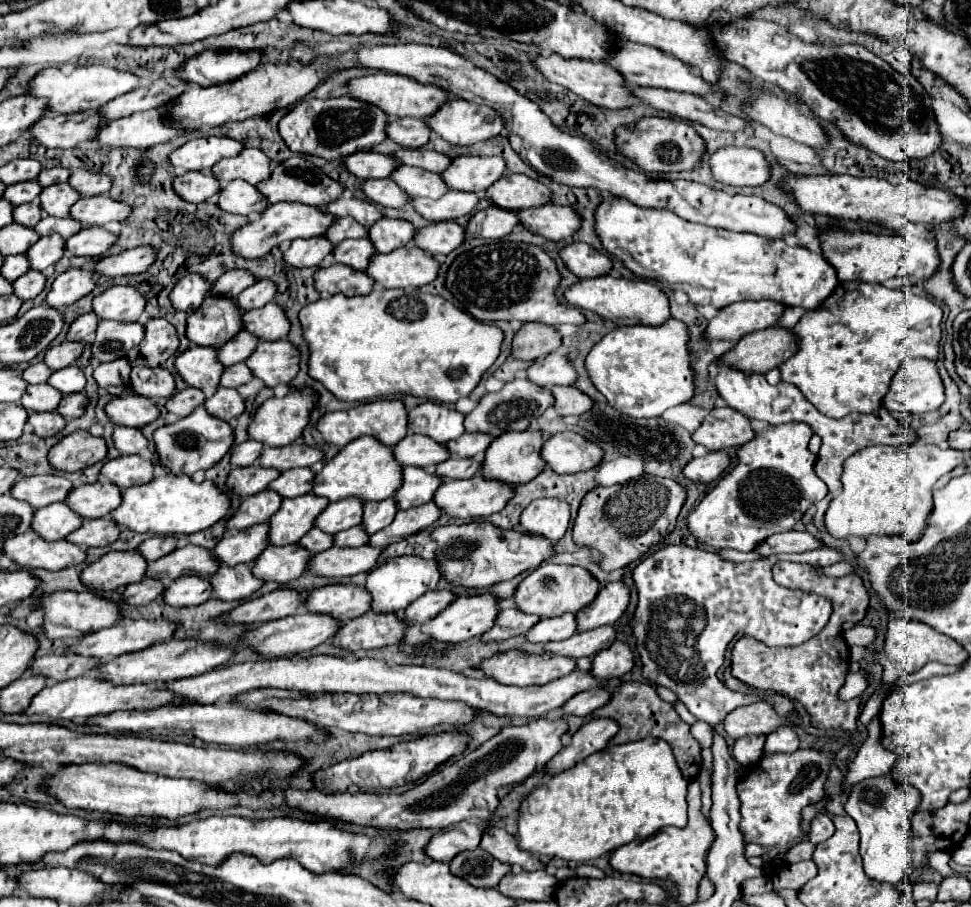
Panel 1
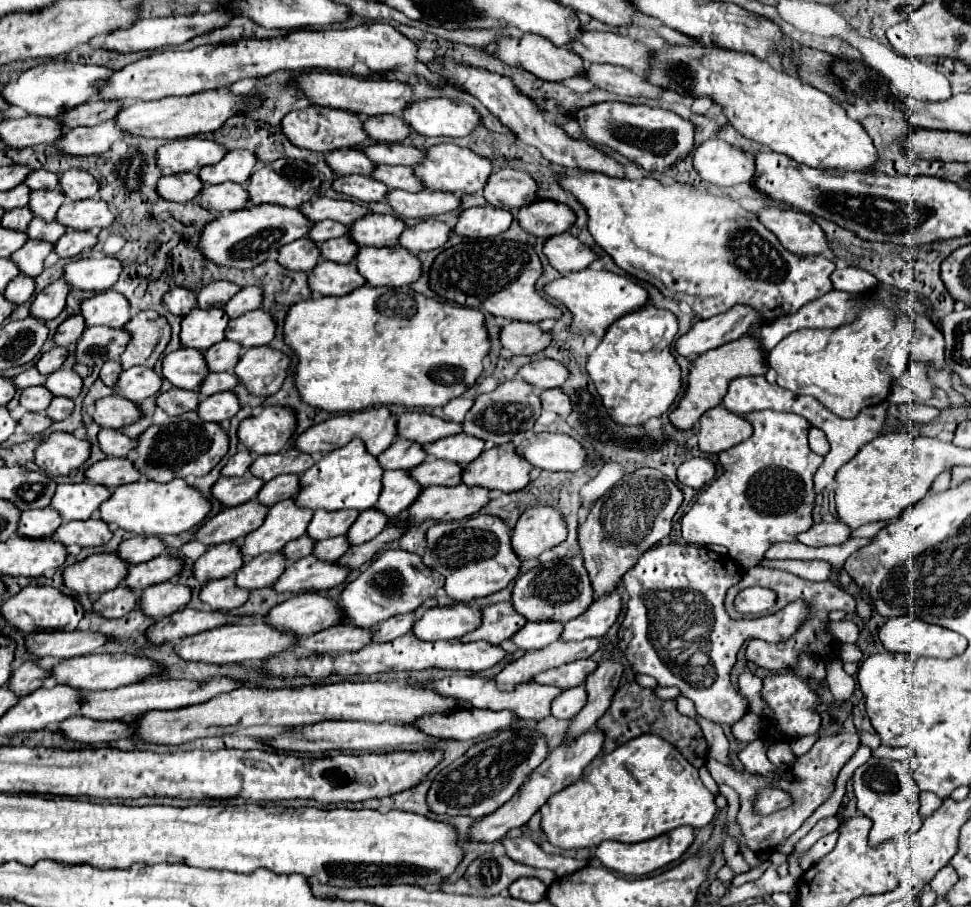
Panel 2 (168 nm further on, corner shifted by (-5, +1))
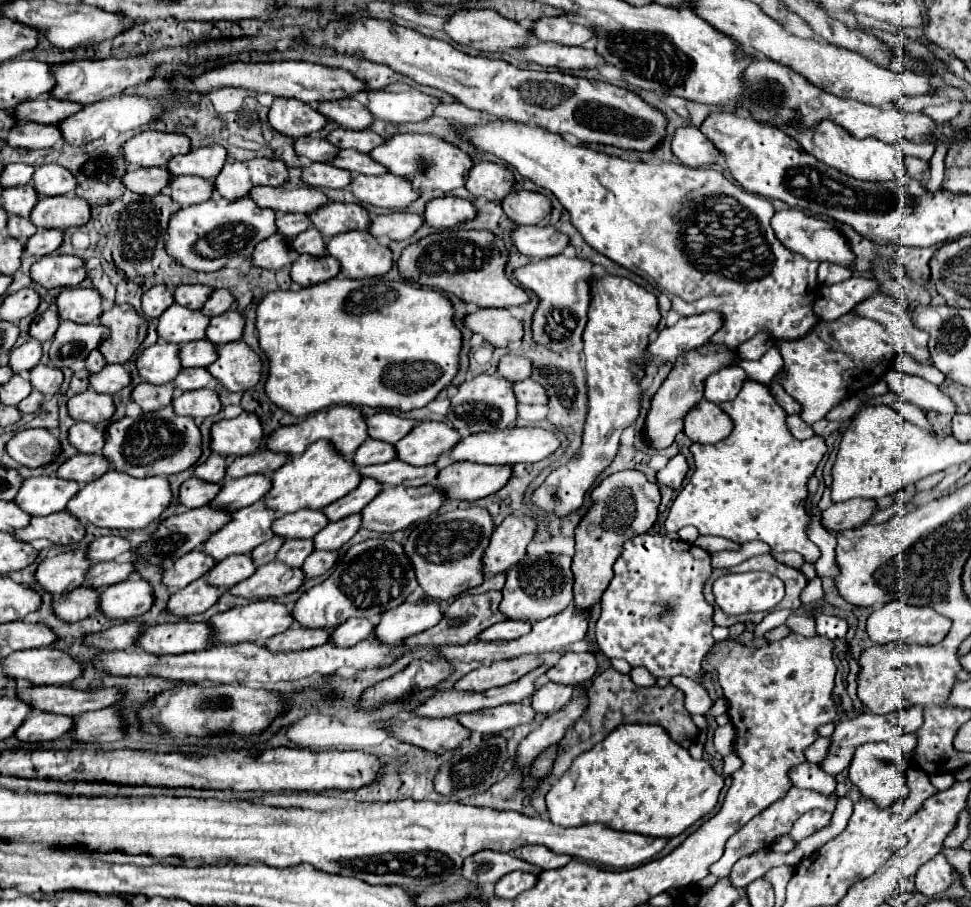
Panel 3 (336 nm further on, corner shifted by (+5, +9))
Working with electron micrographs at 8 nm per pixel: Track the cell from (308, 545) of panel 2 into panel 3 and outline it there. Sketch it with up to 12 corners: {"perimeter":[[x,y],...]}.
{"perimeter":[[272,537],[252,549],[258,567],[274,561],[284,539]]}

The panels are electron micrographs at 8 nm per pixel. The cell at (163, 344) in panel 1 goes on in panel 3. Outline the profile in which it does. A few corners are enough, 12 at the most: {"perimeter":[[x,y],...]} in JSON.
{"perimeter":[[114,305],[98,321],[110,337],[106,363],[130,361],[148,321],[132,305]]}

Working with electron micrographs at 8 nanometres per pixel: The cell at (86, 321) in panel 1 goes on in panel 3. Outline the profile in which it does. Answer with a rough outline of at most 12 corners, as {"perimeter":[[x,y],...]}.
{"perimeter":[[52,309],[32,319],[28,335],[40,343],[56,333],[58,313]]}

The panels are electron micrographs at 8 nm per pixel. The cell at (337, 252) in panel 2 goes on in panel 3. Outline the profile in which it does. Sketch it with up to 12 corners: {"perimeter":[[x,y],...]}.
{"perimeter":[[314,227],[290,239],[296,253],[324,255],[324,239]]}

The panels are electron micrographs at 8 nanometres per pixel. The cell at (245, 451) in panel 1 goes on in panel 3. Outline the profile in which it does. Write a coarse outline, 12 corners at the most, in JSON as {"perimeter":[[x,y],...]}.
{"perimeter":[[212,453],[194,469],[194,477],[222,483],[226,457]]}

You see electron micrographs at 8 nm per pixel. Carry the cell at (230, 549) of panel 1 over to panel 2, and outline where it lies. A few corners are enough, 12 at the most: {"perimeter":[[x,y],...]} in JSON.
{"perimeter":[[240,543],[210,547],[196,563],[198,581],[222,579],[242,567]]}

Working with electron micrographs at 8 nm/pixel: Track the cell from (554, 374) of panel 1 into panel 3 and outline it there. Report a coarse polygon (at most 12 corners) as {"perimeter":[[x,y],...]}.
{"perimeter":[[504,355],[496,373],[512,383],[528,379],[532,363],[522,355]]}

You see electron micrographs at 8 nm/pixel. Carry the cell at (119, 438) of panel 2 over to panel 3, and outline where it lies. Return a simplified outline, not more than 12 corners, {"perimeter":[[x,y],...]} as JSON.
{"perimeter":[[74,423],[68,441],[80,453],[100,453],[104,433],[90,423]]}

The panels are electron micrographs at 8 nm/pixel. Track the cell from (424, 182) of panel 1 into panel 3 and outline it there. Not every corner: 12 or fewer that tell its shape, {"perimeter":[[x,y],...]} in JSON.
{"perimeter":[[340,149],[332,165],[350,173],[382,175],[386,167],[368,155]]}

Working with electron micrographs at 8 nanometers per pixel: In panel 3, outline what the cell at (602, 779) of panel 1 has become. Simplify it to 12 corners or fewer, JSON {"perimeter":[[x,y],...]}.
{"perimeter":[[626,723],[546,793],[560,827],[672,839],[724,779]]}

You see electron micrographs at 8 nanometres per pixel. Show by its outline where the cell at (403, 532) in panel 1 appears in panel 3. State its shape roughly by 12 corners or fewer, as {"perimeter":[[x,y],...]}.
{"perimeter":[[314,551],[302,565],[306,579],[324,575],[338,553]]}

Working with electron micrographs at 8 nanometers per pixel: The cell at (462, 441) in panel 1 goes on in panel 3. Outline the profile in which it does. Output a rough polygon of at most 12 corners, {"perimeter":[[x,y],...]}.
{"perimeter":[[422,421],[394,445],[408,465],[436,463],[460,435]]}

